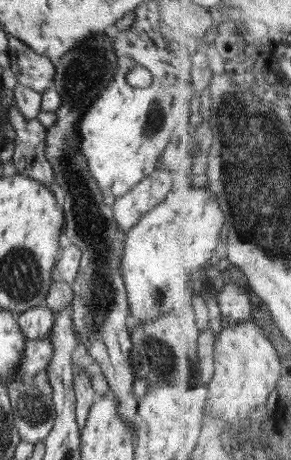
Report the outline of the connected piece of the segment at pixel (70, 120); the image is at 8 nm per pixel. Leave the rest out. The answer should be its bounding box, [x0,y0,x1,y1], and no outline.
[45,33,139,432]

